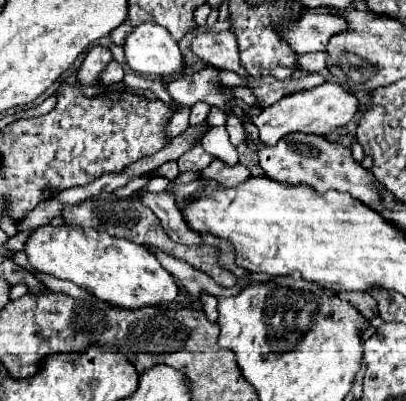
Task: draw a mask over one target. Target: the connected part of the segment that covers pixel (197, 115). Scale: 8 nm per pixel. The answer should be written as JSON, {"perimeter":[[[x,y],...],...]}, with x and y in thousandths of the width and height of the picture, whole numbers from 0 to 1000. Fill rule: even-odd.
{"perimeter":[[[490,254],[490,259],[480,259],[480,264],[470,269],[470,314],[485,314],[485,309],[495,309],[495,304],[510,294],[515,274],[520,274],[520,264],[510,264],[505,254]]]}

